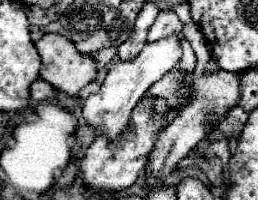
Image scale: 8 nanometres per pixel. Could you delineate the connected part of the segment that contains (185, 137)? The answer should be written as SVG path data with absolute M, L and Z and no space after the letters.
M190 24L190 26L184 26L182 32L186 34L188 42L192 44L192 50L196 52L196 58L198 58L198 64L196 64L196 70L194 70L194 78L192 78L192 84L190 84L190 100L188 104L182 106L182 110L178 112L178 116L158 134L158 140L156 140L156 146L154 150L150 152L148 156L148 176L152 178L162 178L166 180L178 166L178 162L182 158L188 156L188 152L200 142L206 138L208 134L208 122L216 122L218 118L222 118L228 108L232 108L232 104L236 104L238 96L240 96L240 88L238 88L238 74L236 72L226 72L226 70L216 70L214 74L210 76L202 76L202 70L210 58L210 48L208 48L208 42L204 40L204 34L200 32L200 28L196 24Z

